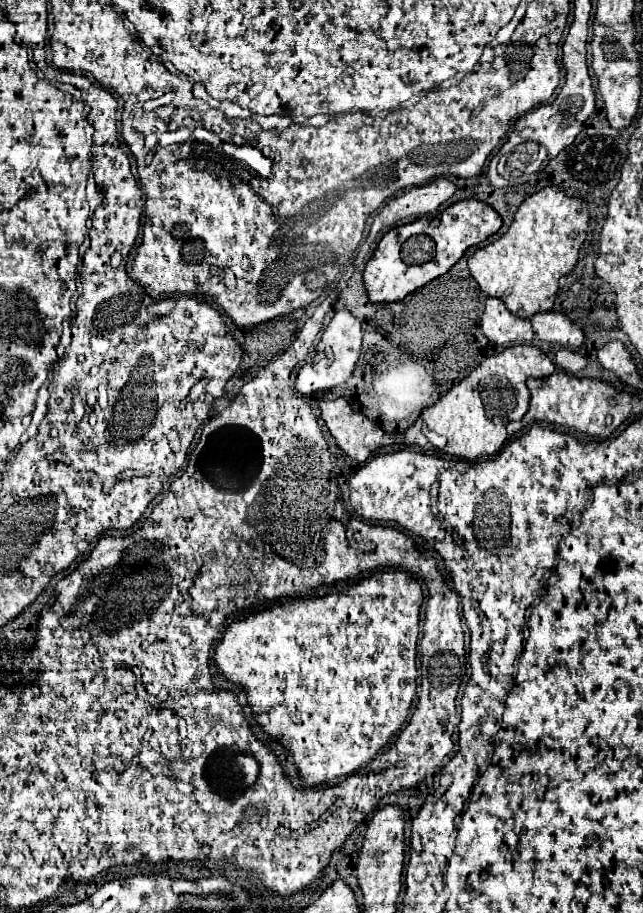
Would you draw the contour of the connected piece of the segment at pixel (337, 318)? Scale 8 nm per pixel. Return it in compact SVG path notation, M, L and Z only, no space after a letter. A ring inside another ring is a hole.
M346 309L338 311L324 329L314 353L309 357L312 359L304 367L300 367L296 375L296 391L300 395L316 395L320 391L328 391L336 385L342 385L354 371L354 363L360 355L360 345L362 345L360 321Z

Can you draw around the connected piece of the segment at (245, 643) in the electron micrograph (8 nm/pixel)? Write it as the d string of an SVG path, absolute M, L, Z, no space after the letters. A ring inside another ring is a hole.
M376 571L376 573L366 575L362 581L358 581L356 585L352 585L346 591L330 593L326 597L294 599L292 603L276 605L272 609L264 608L253 611L227 627L221 642L216 647L214 663L230 681L242 683L244 687L248 687L248 703L250 703L252 711L256 713L258 723L270 733L270 737L280 739L290 749L290 753L294 755L294 761L298 765L300 777L304 781L302 787L316 787L324 781L334 781L336 777L353 774L356 769L368 763L390 741L390 737L400 729L400 725L406 721L412 699L416 695L416 641L418 641L422 599L424 599L422 587L412 575L406 575L404 571Z

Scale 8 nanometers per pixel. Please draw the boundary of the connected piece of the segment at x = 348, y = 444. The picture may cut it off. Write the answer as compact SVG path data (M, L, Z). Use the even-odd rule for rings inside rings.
M316 399L316 403L336 445L356 461L364 463L378 447L396 443L396 435L386 433L366 415L354 413L346 399Z

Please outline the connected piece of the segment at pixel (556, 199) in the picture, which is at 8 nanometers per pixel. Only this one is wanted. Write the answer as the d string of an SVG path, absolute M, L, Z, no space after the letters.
M544 187L522 201L510 229L498 241L470 255L470 275L486 297L502 299L506 309L520 319L550 311L560 277L574 269L578 249L586 239L588 219L584 201L568 197L558 187Z

